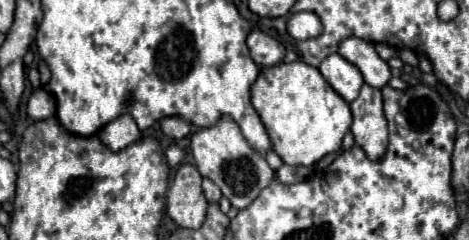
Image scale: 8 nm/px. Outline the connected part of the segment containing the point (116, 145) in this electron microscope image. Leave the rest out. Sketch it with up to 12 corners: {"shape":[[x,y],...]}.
{"shape":[[120,115],[100,133],[100,141],[120,151],[140,139],[132,117]]}

